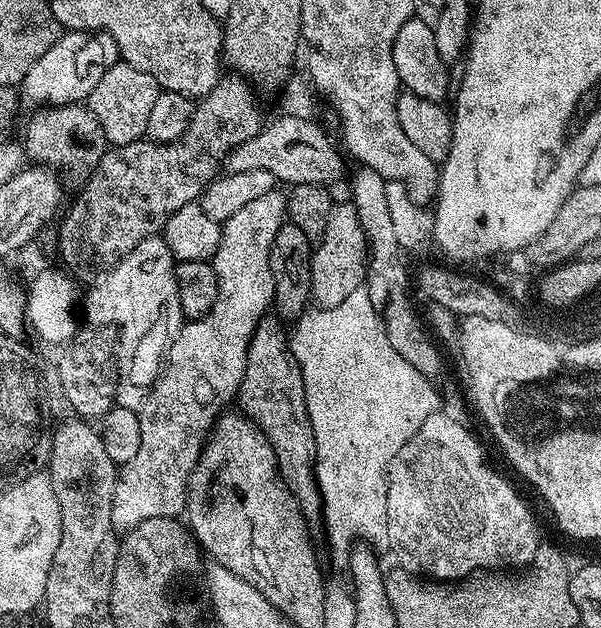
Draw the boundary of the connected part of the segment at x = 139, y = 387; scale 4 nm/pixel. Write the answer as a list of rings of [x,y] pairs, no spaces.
[[[160,235],[149,236],[146,240],[139,242],[137,246],[130,253],[126,254],[122,260],[114,265],[109,271],[96,281],[97,285],[90,290],[89,293],[84,293],[83,296],[83,316],[85,316],[90,325],[93,326],[112,326],[115,329],[115,347],[117,349],[117,366],[119,369],[119,384],[123,389],[124,403],[129,406],[136,405],[142,399],[144,393],[148,392],[153,387],[153,383],[157,381],[157,377],[163,367],[165,353],[169,347],[169,341],[173,339],[176,332],[181,329],[183,317],[181,314],[181,307],[179,306],[179,286],[175,286],[175,257],[173,252],[167,246],[167,242]]]

